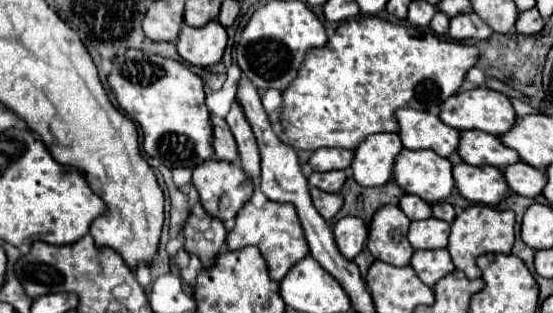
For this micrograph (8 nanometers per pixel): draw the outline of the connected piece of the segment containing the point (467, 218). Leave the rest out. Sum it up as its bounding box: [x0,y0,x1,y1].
[449,205,515,279]

